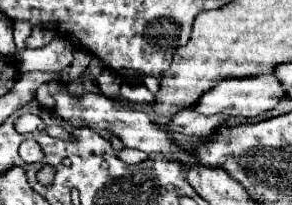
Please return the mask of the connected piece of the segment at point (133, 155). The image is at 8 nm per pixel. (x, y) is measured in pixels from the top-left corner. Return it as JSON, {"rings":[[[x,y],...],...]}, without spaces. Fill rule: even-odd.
{"rings":[[[123,148],[119,152],[119,158],[125,162],[125,164],[139,164],[139,162],[145,162],[149,160],[149,156],[145,152],[139,152],[139,150],[131,150],[131,148]]]}

